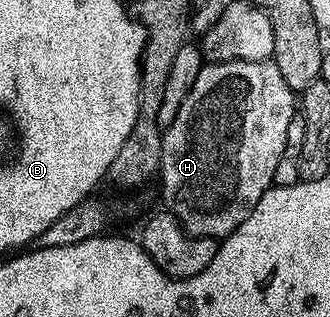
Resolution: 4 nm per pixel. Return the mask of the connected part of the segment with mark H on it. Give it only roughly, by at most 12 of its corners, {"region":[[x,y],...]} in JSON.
{"region":[[206,63],[162,136],[162,199],[223,240],[274,182],[296,92]]}

